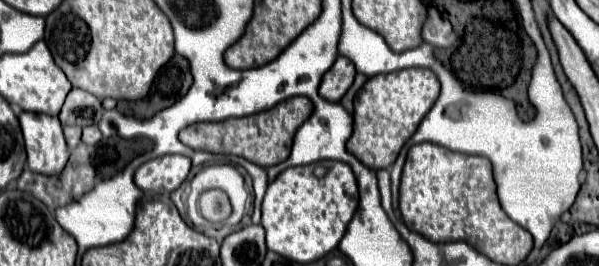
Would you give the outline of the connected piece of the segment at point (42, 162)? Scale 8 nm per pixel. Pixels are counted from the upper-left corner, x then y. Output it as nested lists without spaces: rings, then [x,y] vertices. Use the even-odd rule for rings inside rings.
[[[23,111],[19,115],[19,123],[25,139],[29,169],[45,175],[61,173],[67,163],[69,149],[59,119],[53,115]]]

